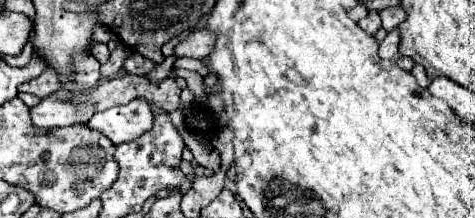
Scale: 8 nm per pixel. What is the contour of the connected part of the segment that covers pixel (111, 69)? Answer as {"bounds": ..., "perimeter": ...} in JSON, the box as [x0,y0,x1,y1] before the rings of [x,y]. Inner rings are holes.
{"bounds":[101,44,133,78],"perimeter":[[[119,44],[119,46],[111,52],[109,62],[107,62],[105,66],[101,66],[101,76],[103,76],[103,78],[109,78],[109,76],[117,74],[117,72],[121,70],[123,62],[125,62],[131,54],[133,54],[133,52],[131,52],[131,48],[127,48],[125,44]]]}

